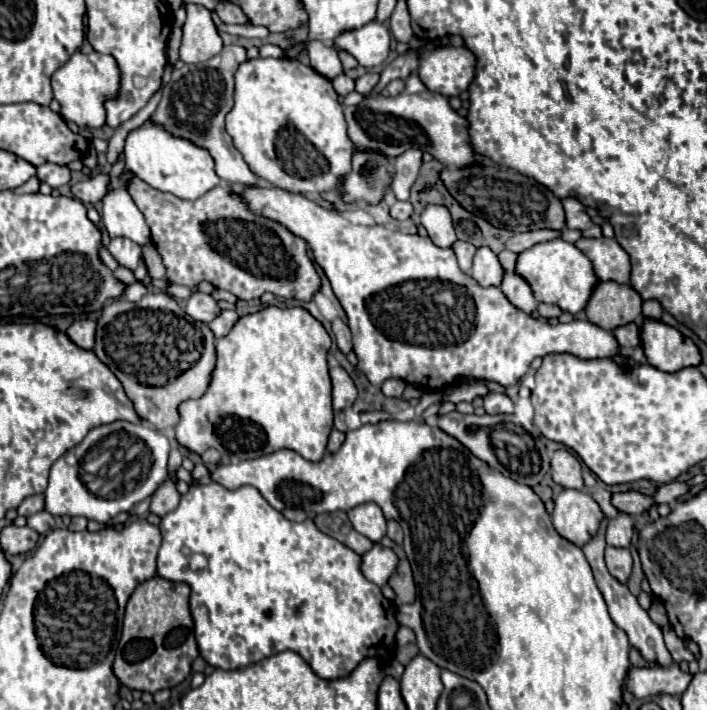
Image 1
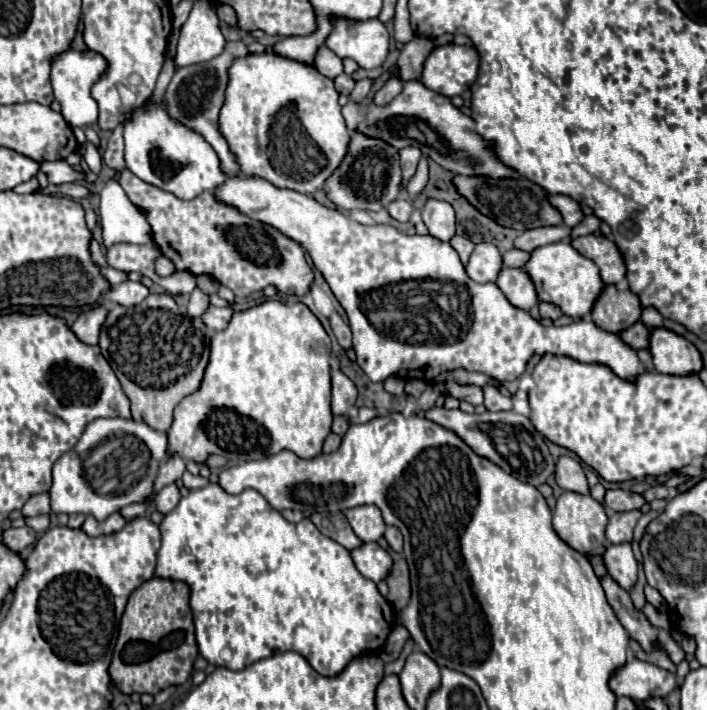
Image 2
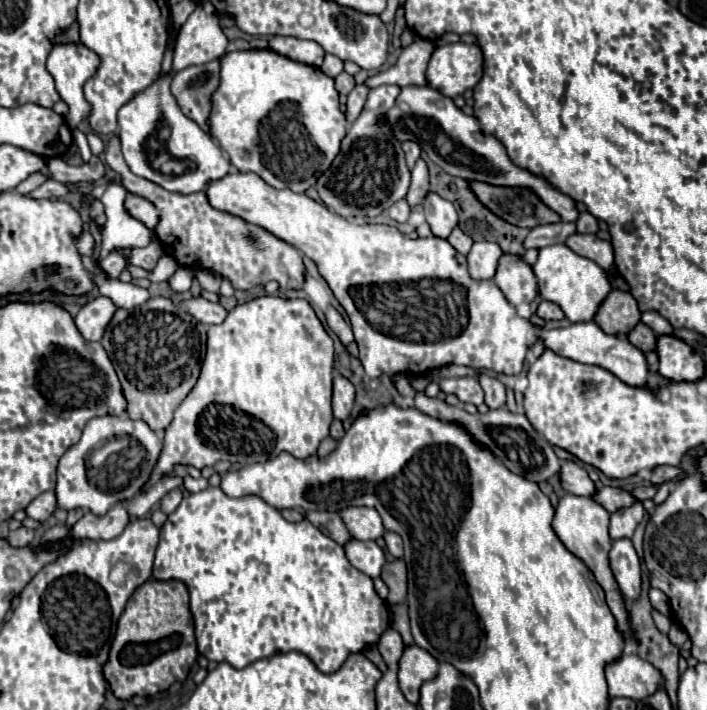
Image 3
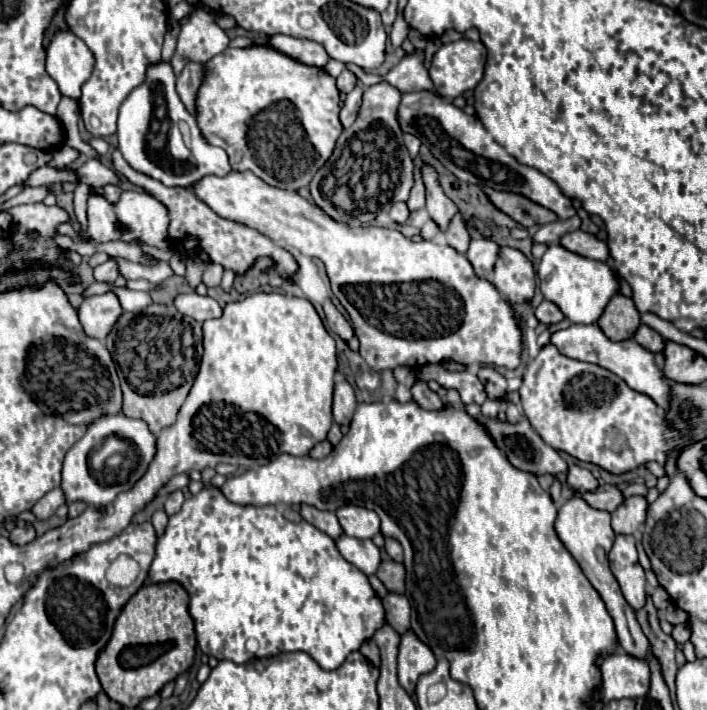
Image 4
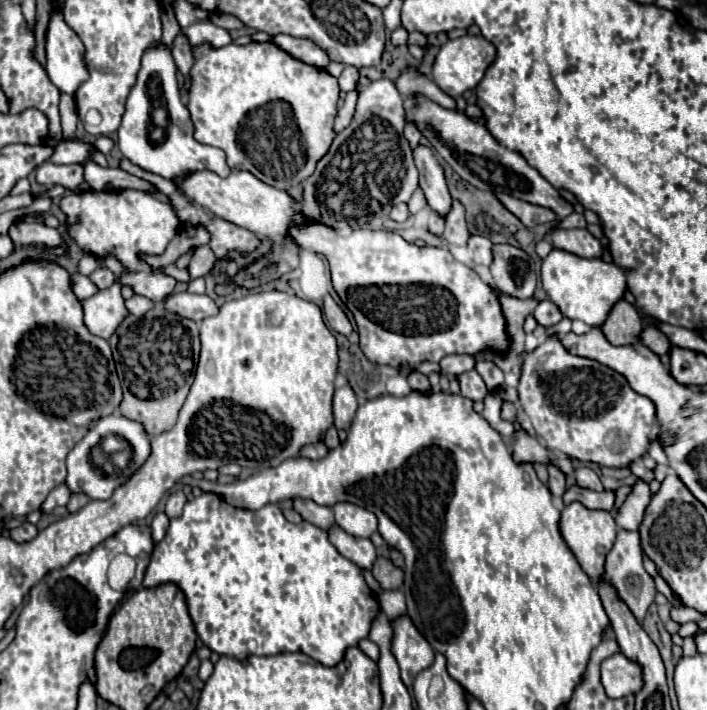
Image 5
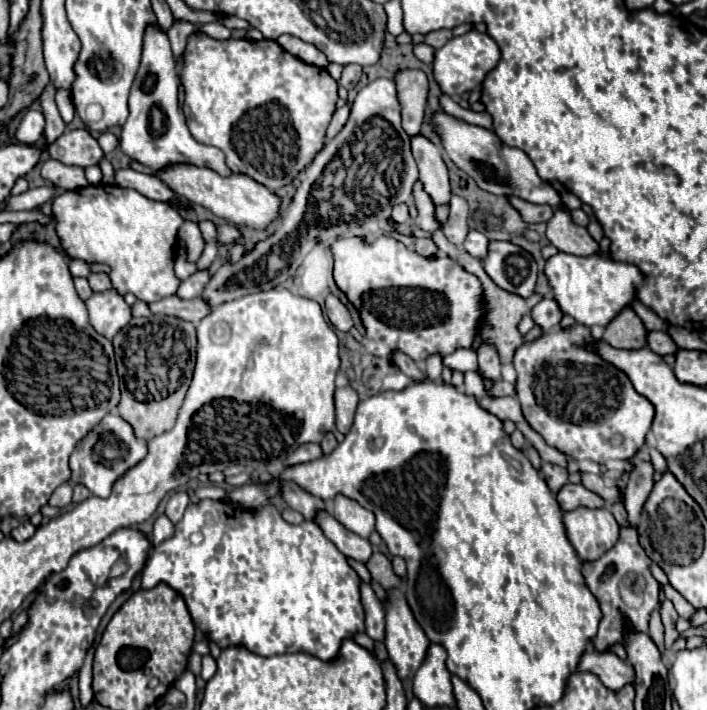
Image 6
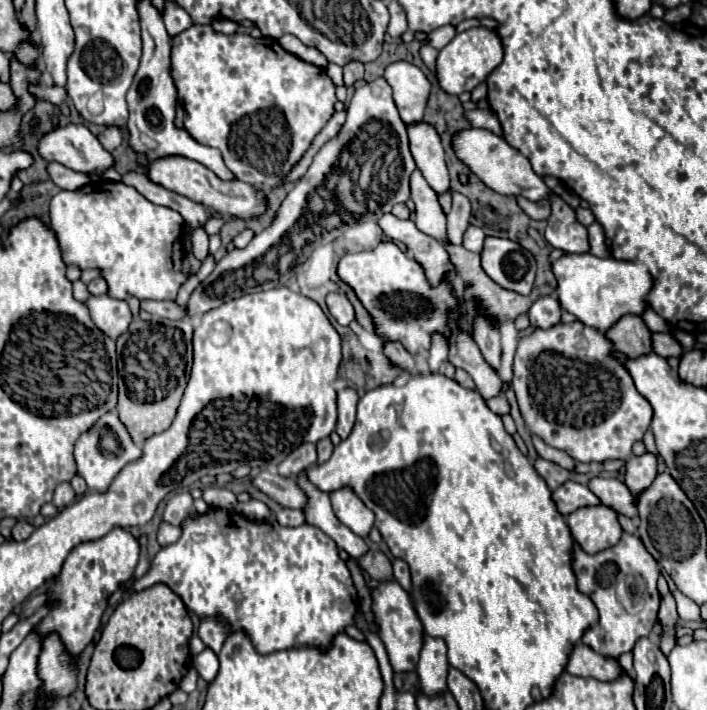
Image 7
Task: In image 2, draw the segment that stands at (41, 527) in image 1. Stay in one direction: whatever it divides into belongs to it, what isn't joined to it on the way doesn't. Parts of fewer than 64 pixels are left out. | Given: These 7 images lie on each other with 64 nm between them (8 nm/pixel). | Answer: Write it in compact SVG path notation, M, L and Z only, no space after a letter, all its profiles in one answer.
M42 515L37 517L28 517L25 519L26 525L35 532L45 532L50 525L50 515Z

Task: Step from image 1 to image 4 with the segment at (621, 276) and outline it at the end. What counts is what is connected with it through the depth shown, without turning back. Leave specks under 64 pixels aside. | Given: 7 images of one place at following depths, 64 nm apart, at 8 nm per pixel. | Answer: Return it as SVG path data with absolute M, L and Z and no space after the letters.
M568 232L560 238L560 244L574 252L574 254L580 254L584 258L592 258L592 260L606 260L608 258L608 246L606 242L598 240L594 234L588 234L588 232Z

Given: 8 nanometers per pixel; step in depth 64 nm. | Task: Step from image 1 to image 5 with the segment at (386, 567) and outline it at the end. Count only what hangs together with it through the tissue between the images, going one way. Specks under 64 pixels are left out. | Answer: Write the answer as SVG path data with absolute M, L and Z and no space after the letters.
M336 524L332 526L332 532L328 532L328 538L344 558L352 560L360 568L372 568L372 564L376 560L376 550L370 540L352 536Z

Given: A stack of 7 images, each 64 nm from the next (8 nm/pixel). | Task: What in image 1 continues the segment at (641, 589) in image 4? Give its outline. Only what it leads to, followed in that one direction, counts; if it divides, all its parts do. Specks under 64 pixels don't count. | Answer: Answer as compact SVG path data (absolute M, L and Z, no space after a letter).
M606 546L606 566L608 566L608 572L616 580L626 584L628 578L632 576L632 554L630 554L630 550Z

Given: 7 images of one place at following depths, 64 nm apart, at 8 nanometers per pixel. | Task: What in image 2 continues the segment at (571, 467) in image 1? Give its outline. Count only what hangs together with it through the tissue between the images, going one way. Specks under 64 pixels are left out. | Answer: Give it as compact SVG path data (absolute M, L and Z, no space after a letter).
M560 456L556 462L556 482L564 490L572 490L576 494L590 494L590 486L586 474L578 460L570 456Z

